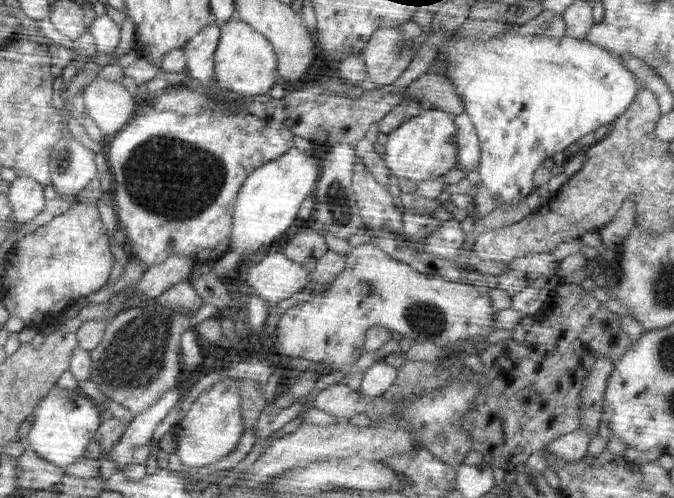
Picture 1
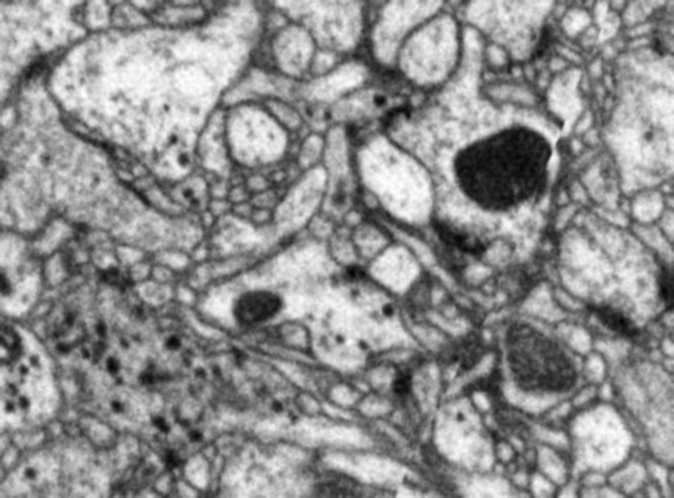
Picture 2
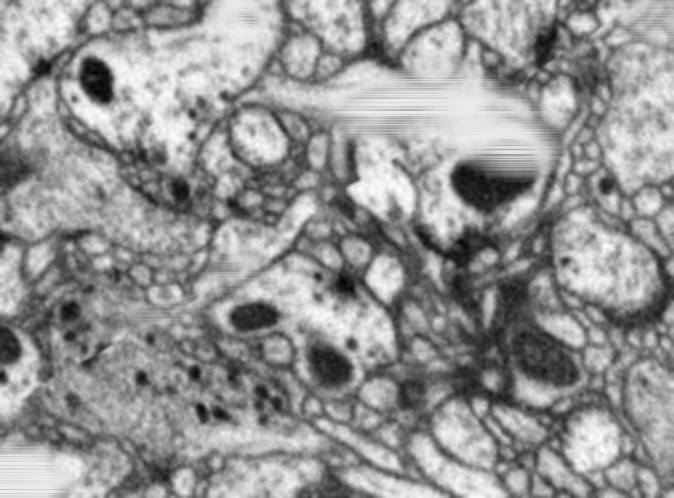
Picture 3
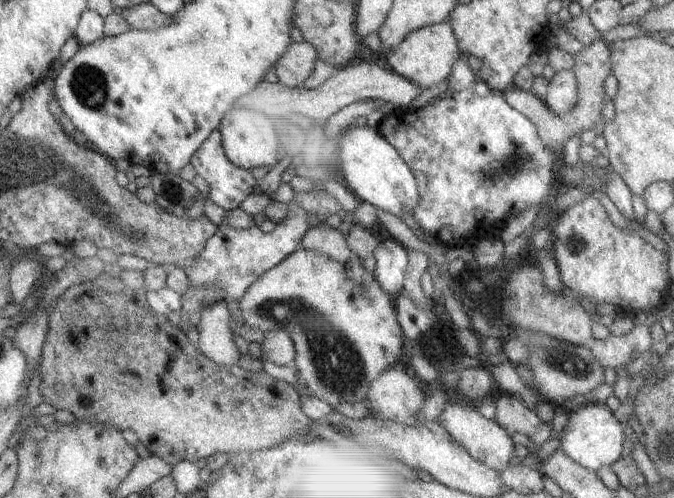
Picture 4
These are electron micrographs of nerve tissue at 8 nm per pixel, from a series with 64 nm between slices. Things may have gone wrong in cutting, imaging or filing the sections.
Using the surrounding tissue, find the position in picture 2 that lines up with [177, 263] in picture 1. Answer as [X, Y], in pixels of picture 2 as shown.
[499, 255]

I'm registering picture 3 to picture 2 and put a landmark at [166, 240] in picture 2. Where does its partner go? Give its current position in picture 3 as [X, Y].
[170, 244]

